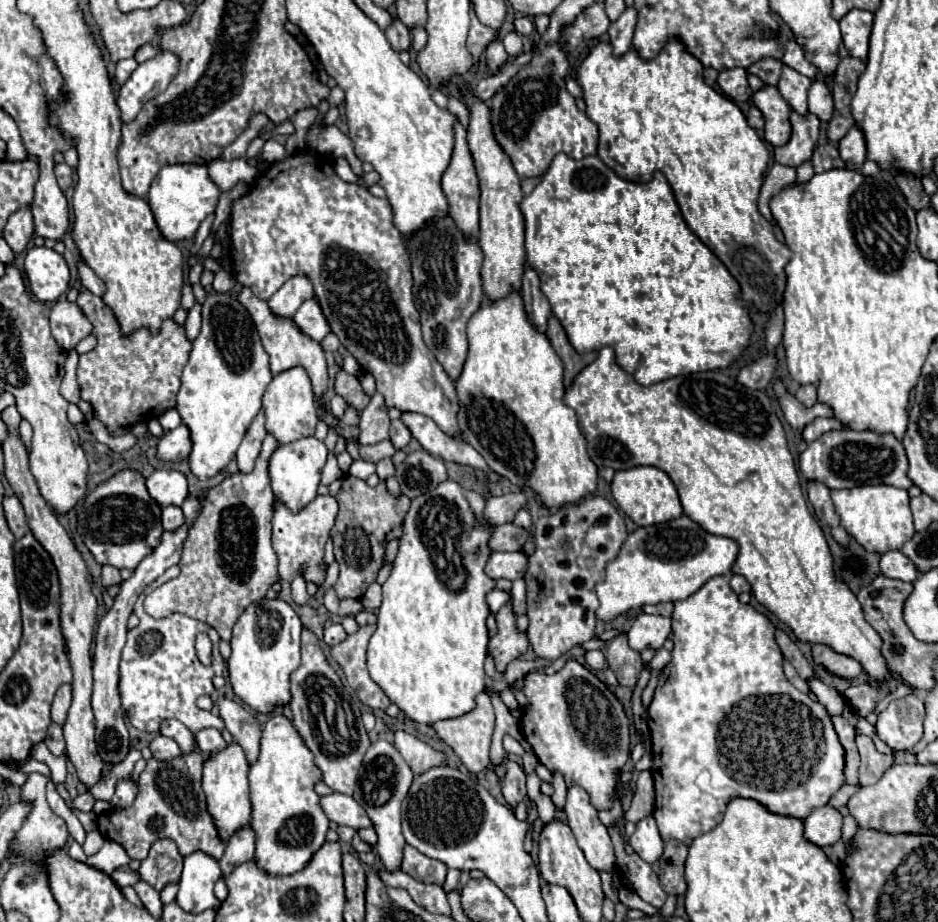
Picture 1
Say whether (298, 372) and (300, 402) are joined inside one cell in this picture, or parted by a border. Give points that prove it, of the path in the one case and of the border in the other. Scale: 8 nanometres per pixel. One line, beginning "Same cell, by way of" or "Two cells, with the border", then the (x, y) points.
Same cell, by way of (296, 387)

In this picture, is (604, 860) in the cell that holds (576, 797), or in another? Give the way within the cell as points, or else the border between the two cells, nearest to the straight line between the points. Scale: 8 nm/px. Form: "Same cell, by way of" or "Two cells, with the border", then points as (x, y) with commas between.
Same cell, by way of (596, 840)

